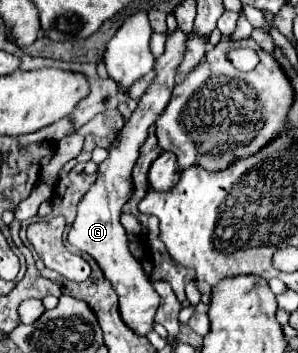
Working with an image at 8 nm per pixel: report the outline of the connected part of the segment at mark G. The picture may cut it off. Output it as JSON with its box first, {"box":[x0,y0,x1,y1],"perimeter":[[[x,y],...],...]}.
{"box":[67,30,187,336],"perimeter":[[[175,30],[165,46],[165,52],[161,58],[157,58],[155,64],[155,80],[147,88],[147,92],[141,96],[139,106],[133,110],[131,118],[123,126],[123,130],[117,134],[117,142],[107,148],[109,156],[99,164],[97,180],[95,184],[85,192],[77,206],[77,218],[69,230],[67,240],[79,248],[81,252],[87,252],[91,258],[97,260],[99,268],[103,270],[105,278],[113,284],[113,290],[119,296],[119,314],[121,320],[139,336],[147,336],[153,330],[153,316],[159,306],[159,294],[153,290],[151,280],[145,276],[139,260],[135,260],[127,248],[127,232],[119,222],[121,208],[131,196],[133,180],[131,180],[131,170],[135,166],[135,160],[139,158],[139,148],[143,140],[147,138],[147,130],[155,120],[161,116],[165,106],[169,104],[171,90],[175,86],[175,76],[177,76],[177,66],[183,60],[183,48],[185,48],[185,38],[187,34],[181,30]]]}

